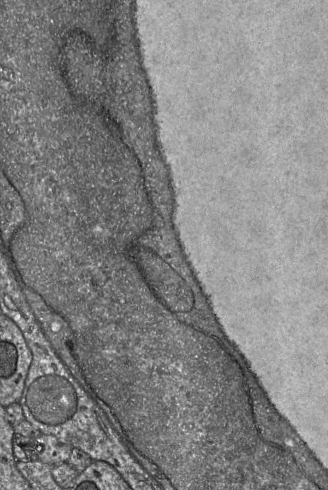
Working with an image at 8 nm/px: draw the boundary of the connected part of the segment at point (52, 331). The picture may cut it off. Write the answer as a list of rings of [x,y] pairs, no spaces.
[[[21,285],[21,288],[36,320],[56,354],[87,393],[92,394],[90,383],[72,352],[74,335],[68,322],[51,309],[34,290],[25,285]]]

